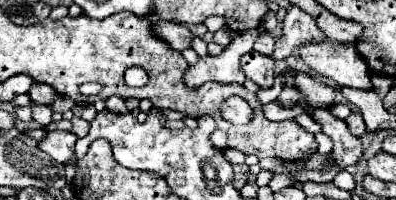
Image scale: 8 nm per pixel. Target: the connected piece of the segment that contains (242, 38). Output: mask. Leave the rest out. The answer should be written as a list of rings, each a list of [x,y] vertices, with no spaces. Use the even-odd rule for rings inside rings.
[[[244,30],[236,32],[232,44],[224,48],[220,56],[206,56],[198,64],[192,64],[186,72],[186,86],[200,86],[200,82],[238,82],[246,80],[240,68],[240,56],[250,52],[252,44],[260,38],[260,30]]]

